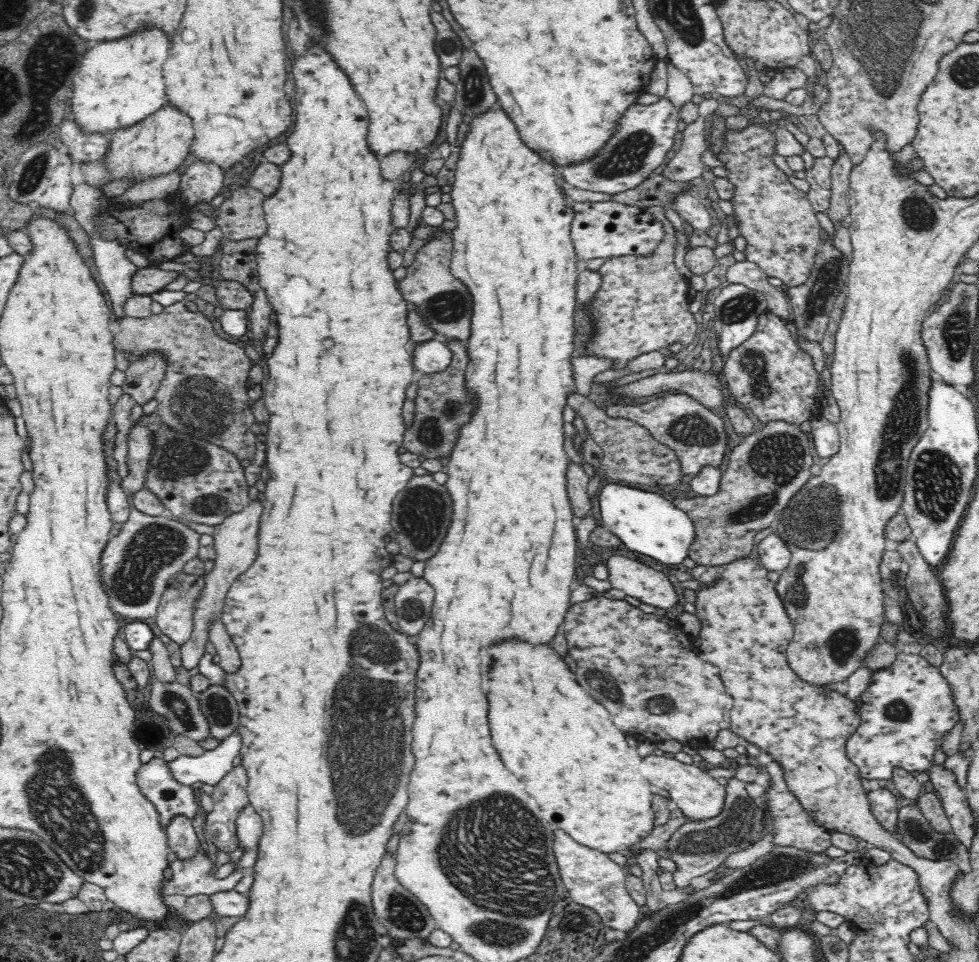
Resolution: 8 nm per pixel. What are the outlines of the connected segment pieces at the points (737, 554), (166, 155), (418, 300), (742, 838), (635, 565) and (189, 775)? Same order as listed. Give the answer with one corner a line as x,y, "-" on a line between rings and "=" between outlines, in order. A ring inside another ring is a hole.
772,421
766,423
762,430
752,433
736,446
729,454
726,470
722,473
719,491
712,496
687,498
672,496
670,500
684,512
694,525
694,540
688,548
690,559
696,565
722,566
732,563
734,560
748,557
754,548
754,536
758,530
773,526
780,510
784,510
790,498
808,482
812,476
812,441
809,435
804,434
798,425
792,425
784,421
=
162,108
140,123
114,131
111,138
110,150
104,157
111,172
111,180
128,176
132,180
136,178
134,182
138,182
150,176
176,170
190,154
194,128
192,128
192,120
188,120
188,114
184,116
184,112
180,112
178,108
=
440,228
434,230
430,238
416,250
416,257
407,268
406,277
399,282
399,290
405,299
415,304
430,328
446,334
448,338
463,341
471,335
473,298
468,287
451,273
452,252
452,233
=
730,776
725,786
726,798
723,811
708,820
687,821
664,842
668,857
676,864
672,875
678,888
686,888
692,878
717,870
730,854
746,850
748,846
756,844
769,833
769,826
775,823
774,816
765,807
757,806
752,801
752,797
746,793
745,786
742,779
=
614,554
606,561
606,569
609,573
609,581
612,589
618,589
626,595
638,599
644,604
652,604
656,608
672,608
678,602
678,596
674,591
672,582
660,570
654,570
640,561
632,560
620,554
=
232,733
212,750
205,750
198,756
181,755
169,761
172,776
180,784
195,786
201,784
218,784
232,767
232,760
240,752
240,735

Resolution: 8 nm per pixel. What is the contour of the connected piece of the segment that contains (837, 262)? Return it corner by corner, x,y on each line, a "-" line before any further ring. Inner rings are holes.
817,214
817,220
828,233
830,240
819,245
812,271
806,282
798,287
788,288
788,299
792,306
797,332
808,340
821,343
828,326
830,312
832,312
834,302
836,302
836,296
847,288
850,262
842,255
842,252
832,245
831,237
834,234
834,224
827,214

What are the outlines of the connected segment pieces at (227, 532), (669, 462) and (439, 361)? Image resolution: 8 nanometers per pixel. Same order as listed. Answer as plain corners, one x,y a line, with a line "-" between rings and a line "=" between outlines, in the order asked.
252,499
247,507
240,512
232,513
222,524
214,526
213,539
215,546
214,568
205,576
205,588
203,589
202,598
198,602
198,608
193,612
193,634
180,647
182,664
181,671
186,672
190,668
198,666
200,656
204,654
204,646
209,642
208,632
209,621
218,619
221,616
225,600
230,586
256,561
258,550
258,532
260,516
262,514
263,504
258,499
=
576,390
570,392
566,400
577,415
582,414
579,418
584,420
585,426
603,451
603,460
599,466
601,474
614,480
646,486
672,486
682,480
685,474
682,473
676,453
658,443
642,425
628,419
606,415
606,411
599,409
588,397
577,393
=
435,339
411,343
410,352
414,370
426,374
444,370
452,359
452,351

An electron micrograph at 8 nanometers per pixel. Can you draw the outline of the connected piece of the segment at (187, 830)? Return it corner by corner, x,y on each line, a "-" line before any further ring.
182,815
175,816
168,823
165,832
168,850
177,856
176,859
189,861
200,850
200,842
190,819

